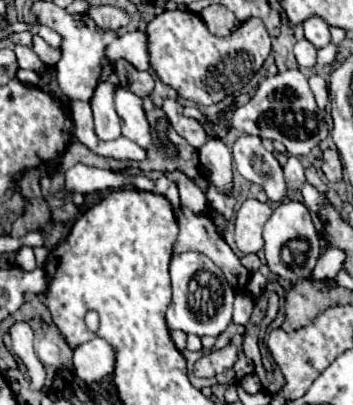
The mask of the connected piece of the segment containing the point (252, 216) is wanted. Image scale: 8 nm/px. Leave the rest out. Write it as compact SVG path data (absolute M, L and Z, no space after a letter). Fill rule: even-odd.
M246 199L240 205L234 227L236 227L236 245L244 255L256 253L264 247L262 227L268 221L268 215L272 215L270 205L260 203L258 199Z

